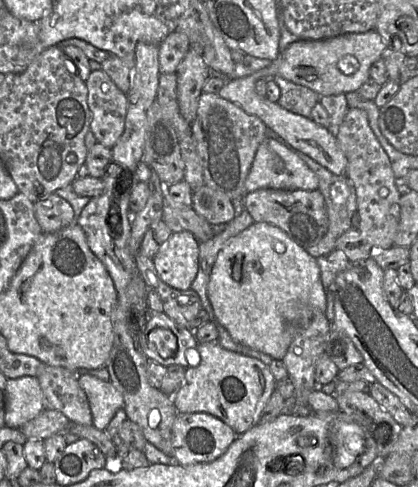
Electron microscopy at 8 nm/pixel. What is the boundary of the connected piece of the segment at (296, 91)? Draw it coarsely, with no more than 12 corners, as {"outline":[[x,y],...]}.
{"outline":[[281,76],[272,79],[281,90],[278,104],[311,118],[321,96]]}

